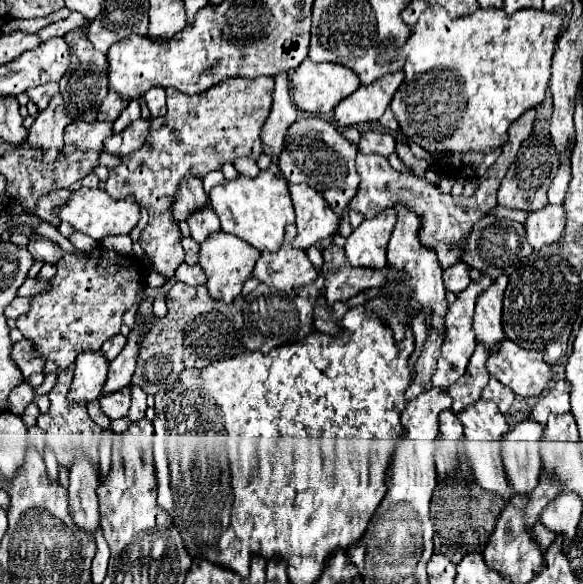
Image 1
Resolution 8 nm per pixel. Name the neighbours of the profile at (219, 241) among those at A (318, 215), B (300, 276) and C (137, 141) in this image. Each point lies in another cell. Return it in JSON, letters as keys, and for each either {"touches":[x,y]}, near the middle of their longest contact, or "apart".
{"A":"apart","B":{"touches":[256,262]},"C":"apart"}

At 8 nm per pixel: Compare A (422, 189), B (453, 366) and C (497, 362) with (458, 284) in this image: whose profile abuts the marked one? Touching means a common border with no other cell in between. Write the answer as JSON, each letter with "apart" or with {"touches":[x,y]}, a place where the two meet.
{"A":{"touches":[452,265]},"B":{"touches":[464,288]},"C":"apart"}

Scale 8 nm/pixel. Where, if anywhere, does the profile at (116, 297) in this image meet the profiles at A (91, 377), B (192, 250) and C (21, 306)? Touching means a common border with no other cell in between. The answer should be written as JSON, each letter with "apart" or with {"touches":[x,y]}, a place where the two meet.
{"A":{"touches":[85,351]},"B":"apart","C":{"touches":[28,310]}}

